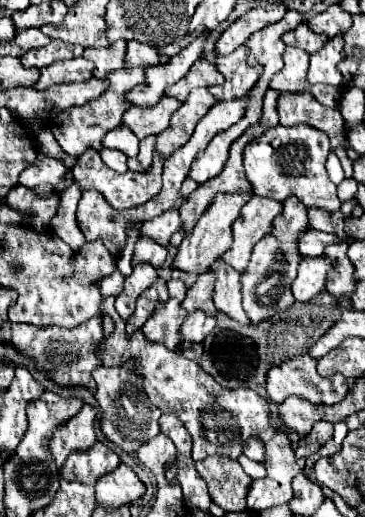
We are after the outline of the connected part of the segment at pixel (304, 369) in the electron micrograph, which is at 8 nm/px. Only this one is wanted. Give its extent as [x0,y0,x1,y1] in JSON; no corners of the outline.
[266,355,348,405]

